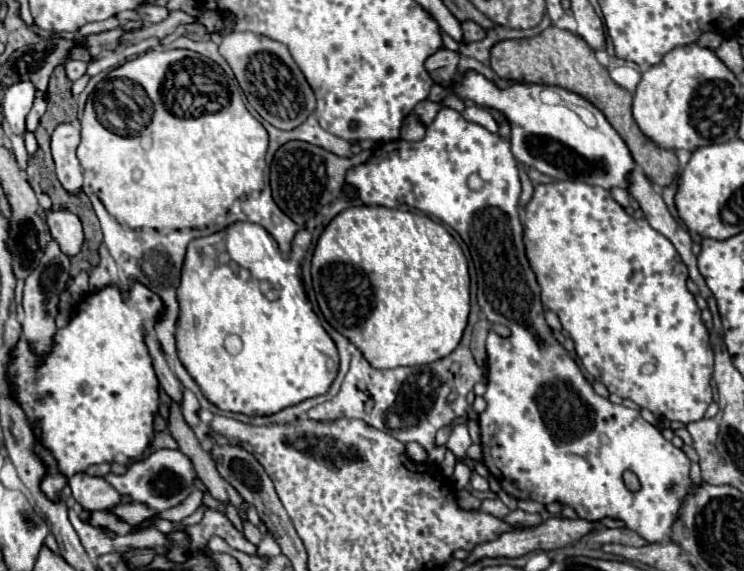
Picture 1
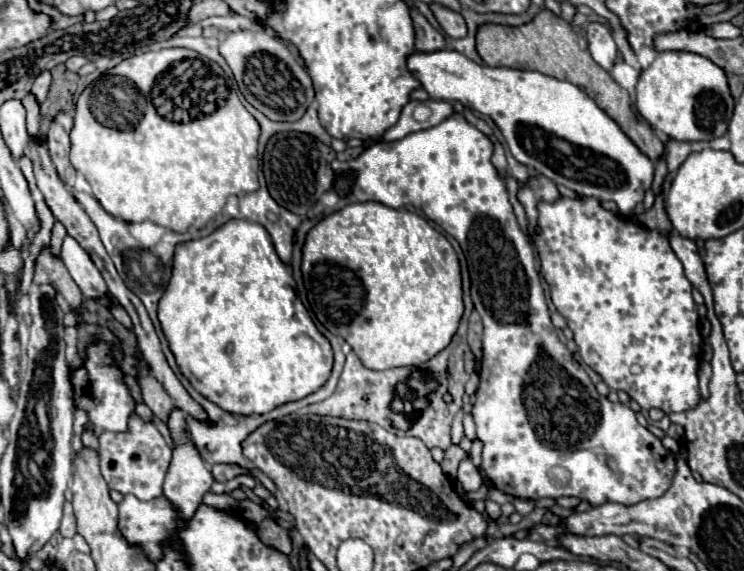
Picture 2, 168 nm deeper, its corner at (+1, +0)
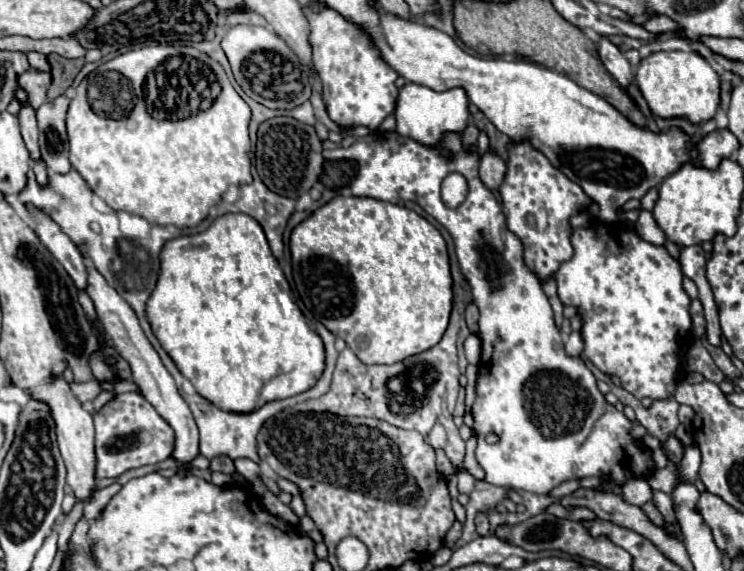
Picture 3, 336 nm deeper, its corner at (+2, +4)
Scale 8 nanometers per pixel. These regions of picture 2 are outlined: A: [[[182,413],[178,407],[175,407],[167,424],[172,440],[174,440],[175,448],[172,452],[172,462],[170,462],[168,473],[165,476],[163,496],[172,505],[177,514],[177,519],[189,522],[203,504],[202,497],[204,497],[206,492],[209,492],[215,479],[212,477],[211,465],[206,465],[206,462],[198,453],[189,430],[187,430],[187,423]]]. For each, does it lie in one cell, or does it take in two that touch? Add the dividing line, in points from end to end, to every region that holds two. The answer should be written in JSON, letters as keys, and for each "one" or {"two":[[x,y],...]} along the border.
{"A":"one"}

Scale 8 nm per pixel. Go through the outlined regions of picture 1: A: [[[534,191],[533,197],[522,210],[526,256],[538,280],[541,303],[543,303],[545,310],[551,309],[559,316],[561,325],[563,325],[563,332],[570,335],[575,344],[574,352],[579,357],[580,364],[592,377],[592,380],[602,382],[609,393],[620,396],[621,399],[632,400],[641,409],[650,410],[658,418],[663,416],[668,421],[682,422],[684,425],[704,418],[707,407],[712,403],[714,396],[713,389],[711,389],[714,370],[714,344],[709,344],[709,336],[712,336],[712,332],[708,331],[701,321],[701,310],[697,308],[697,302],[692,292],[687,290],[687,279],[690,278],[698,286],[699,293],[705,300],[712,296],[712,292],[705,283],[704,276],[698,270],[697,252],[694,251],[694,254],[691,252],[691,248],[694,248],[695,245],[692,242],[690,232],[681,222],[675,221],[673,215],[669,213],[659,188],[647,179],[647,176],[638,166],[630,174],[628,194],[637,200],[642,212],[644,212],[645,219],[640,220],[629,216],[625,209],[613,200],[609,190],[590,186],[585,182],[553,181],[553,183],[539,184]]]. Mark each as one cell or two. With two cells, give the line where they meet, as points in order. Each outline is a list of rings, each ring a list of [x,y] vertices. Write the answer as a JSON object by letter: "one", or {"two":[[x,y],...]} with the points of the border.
{"A":{"two":[[646,218],[646,221],[670,242],[686,267],[688,277]]}}

